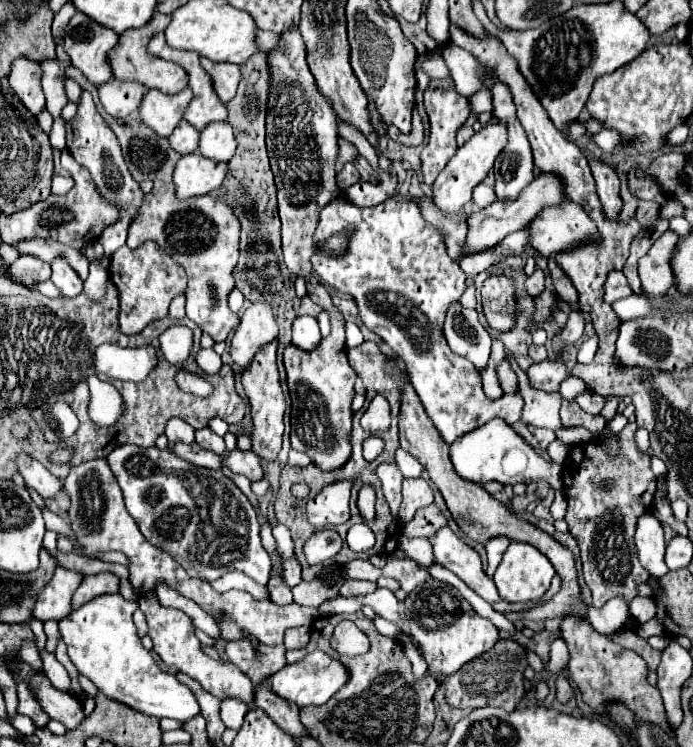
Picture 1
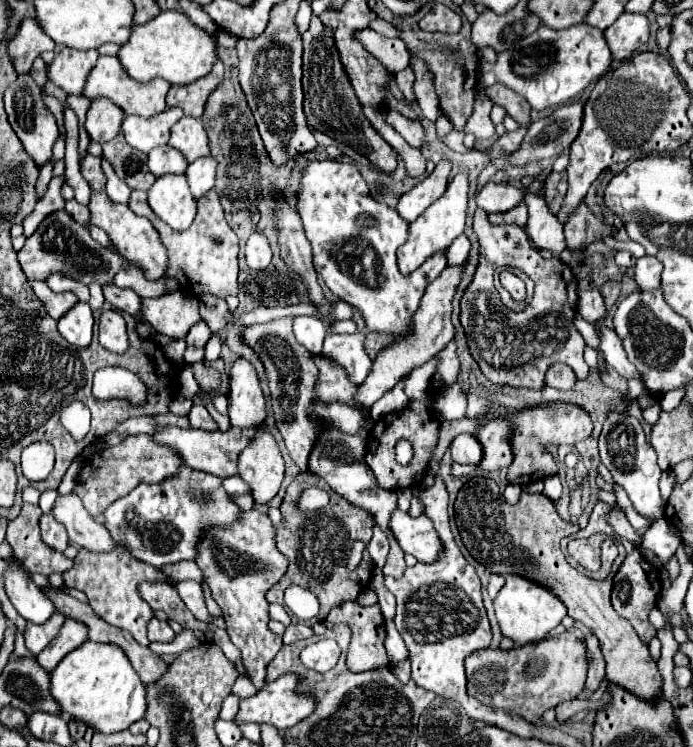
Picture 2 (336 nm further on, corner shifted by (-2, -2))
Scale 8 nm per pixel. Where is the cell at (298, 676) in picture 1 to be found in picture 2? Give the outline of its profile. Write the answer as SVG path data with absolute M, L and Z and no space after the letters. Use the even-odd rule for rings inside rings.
M285 673L281 675L277 681L273 683L267 683L263 689L259 689L257 695L249 697L249 699L243 699L239 703L239 711L235 715L235 723L267 723L267 725L273 725L277 731L285 731L293 725L297 725L299 721L303 721L307 715L311 715L311 711L315 709L315 701L313 697L307 697L307 695L297 695L295 693L295 685L297 685L297 675L293 673Z

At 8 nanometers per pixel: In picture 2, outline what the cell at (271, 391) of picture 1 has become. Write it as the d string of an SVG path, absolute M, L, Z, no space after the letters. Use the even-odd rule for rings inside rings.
M257 429L255 439L239 457L239 477L249 485L255 505L269 503L283 481L285 463L271 433Z

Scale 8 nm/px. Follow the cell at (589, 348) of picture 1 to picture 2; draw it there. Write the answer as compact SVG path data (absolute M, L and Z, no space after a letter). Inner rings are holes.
M595 323L595 329L599 333L599 345L597 345L597 351L601 351L603 359L607 361L609 367L613 367L619 375L623 375L625 379L641 379L641 375L635 371L635 367L629 363L627 355L625 355L625 349L623 349L623 343L619 339L619 335L607 327L605 323Z

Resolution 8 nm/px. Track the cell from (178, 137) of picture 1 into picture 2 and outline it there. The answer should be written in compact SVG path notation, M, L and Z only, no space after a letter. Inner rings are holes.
M163 145L149 151L147 167L155 177L163 177L167 173L185 173L187 163L183 163L183 155L179 155L179 151L169 145Z

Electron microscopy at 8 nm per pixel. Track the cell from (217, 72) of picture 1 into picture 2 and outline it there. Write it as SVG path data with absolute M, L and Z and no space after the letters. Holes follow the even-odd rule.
M215 61L211 75L205 75L203 79L197 79L195 83L183 85L183 87L171 87L167 93L167 107L181 107L185 115L199 117L203 113L203 107L207 103L207 97L215 87L223 81L223 63Z

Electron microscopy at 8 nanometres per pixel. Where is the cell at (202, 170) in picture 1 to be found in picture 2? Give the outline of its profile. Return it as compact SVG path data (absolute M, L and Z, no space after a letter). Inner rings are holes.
M185 175L159 177L147 191L149 207L175 231L185 231L197 211L197 201L191 199Z

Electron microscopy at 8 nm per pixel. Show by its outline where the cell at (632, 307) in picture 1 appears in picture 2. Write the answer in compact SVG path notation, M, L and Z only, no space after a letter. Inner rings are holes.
M581 289L579 291L579 301L577 301L577 311L587 323L595 323L605 317L605 299L597 289Z

